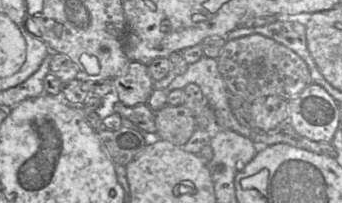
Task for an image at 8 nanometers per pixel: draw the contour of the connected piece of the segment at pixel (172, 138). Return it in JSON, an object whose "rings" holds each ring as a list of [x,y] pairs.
{"rings":[[[165,105],[154,113],[156,136],[182,147],[197,129],[192,112],[184,105]]]}

